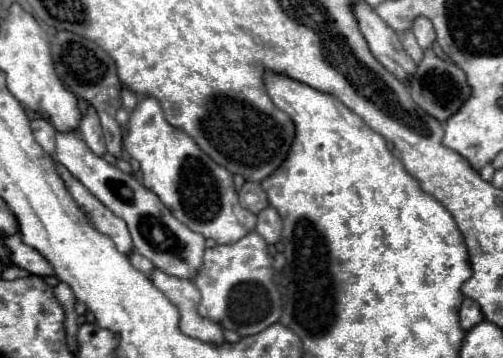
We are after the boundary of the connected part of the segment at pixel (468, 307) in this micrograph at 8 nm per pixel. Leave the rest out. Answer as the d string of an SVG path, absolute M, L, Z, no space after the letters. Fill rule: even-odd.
M464 298L462 306L460 306L460 326L462 326L464 330L470 330L472 326L476 326L476 324L482 322L482 320L484 320L484 316L482 316L482 312L480 312L480 306L478 306L474 300Z

